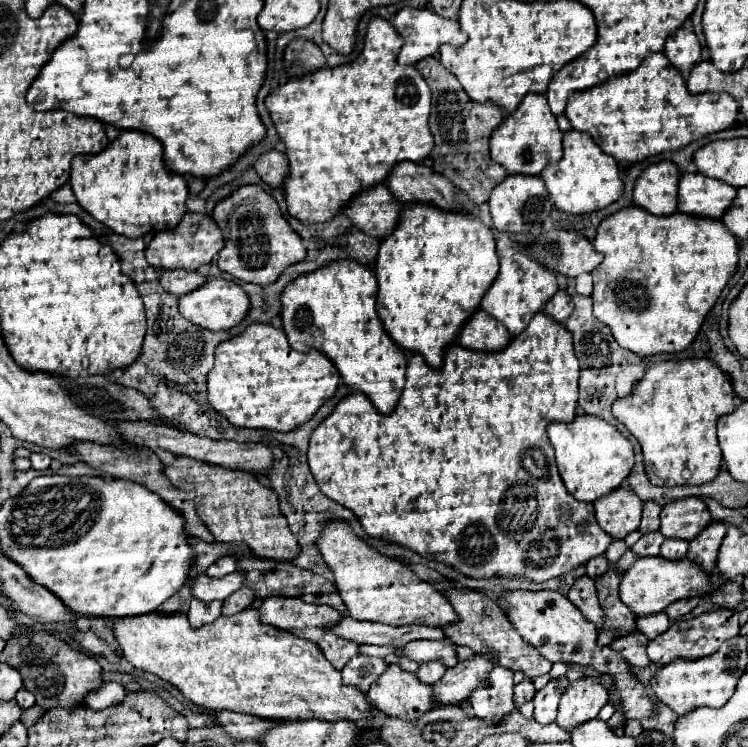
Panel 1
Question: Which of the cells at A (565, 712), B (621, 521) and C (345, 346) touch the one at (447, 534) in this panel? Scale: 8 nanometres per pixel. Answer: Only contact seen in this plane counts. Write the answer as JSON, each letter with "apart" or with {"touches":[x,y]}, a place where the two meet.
{"A":"apart","B":{"touches":[599,524]},"C":{"touches":[397,399]}}

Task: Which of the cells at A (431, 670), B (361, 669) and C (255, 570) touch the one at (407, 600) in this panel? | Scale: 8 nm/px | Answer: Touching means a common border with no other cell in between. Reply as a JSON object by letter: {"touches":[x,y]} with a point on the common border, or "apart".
{"A":"apart","B":"apart","C":{"touches":[342,601]}}

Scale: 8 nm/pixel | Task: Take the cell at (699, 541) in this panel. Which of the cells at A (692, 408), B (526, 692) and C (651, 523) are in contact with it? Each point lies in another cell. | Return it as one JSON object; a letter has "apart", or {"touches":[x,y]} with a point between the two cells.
{"A":"apart","B":"apart","C":"apart"}

